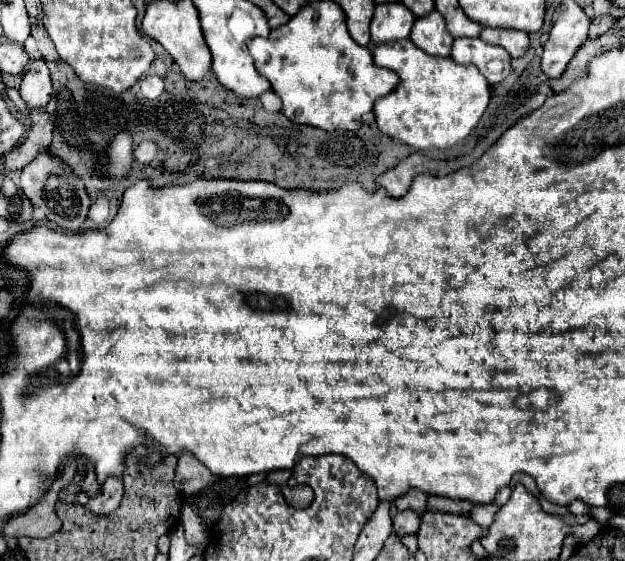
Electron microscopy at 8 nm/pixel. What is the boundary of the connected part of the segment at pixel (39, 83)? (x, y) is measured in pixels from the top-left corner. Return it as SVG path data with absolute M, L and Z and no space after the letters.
M37 58L29 64L29 70L23 74L19 94L29 104L29 108L45 108L47 106L47 102L53 94L53 84L51 84L49 70L41 58Z

